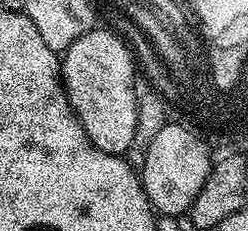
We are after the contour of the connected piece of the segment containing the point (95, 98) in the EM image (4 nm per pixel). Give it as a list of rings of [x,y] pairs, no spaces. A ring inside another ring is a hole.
[[[92,27],[81,39],[73,42],[64,53],[61,54],[61,76],[63,86],[67,92],[69,103],[93,147],[97,147],[106,153],[126,154],[127,148],[134,146],[134,135],[137,131],[138,105],[141,96],[140,90],[135,90],[135,71],[137,61],[127,50],[128,42],[118,32],[107,27]]]

